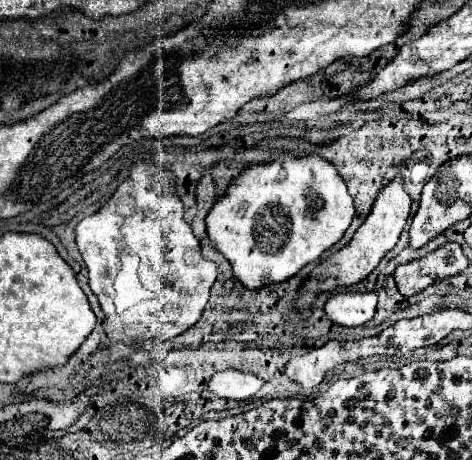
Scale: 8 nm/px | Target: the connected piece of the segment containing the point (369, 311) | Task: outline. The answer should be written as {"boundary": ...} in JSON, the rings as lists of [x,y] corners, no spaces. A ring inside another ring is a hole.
{"boundary":[[[363,292],[363,294],[335,294],[325,304],[325,314],[339,326],[355,328],[363,326],[375,316],[377,306],[377,292]]]}

